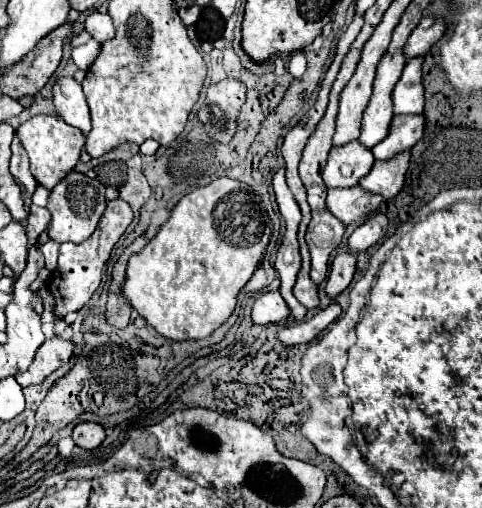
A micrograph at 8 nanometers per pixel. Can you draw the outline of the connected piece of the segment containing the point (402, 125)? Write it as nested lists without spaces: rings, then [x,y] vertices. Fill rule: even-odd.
[[[395,115],[389,127],[389,135],[373,147],[375,159],[389,159],[403,149],[411,149],[423,135],[425,115]]]

